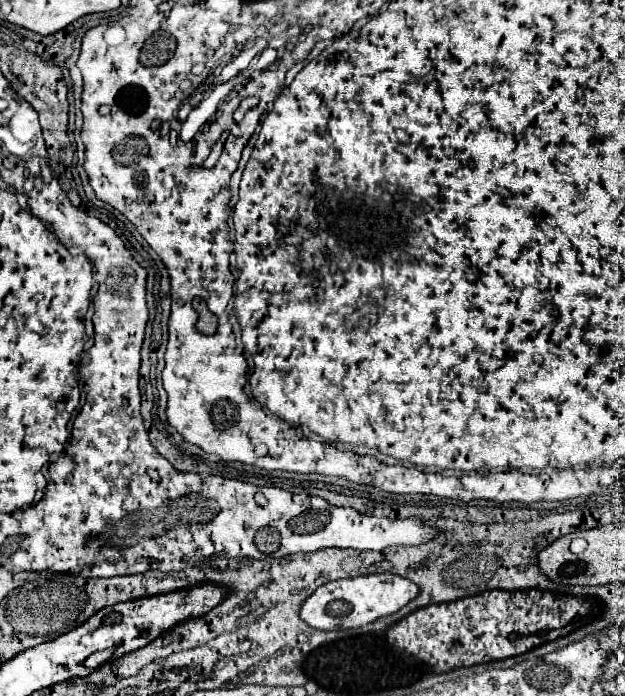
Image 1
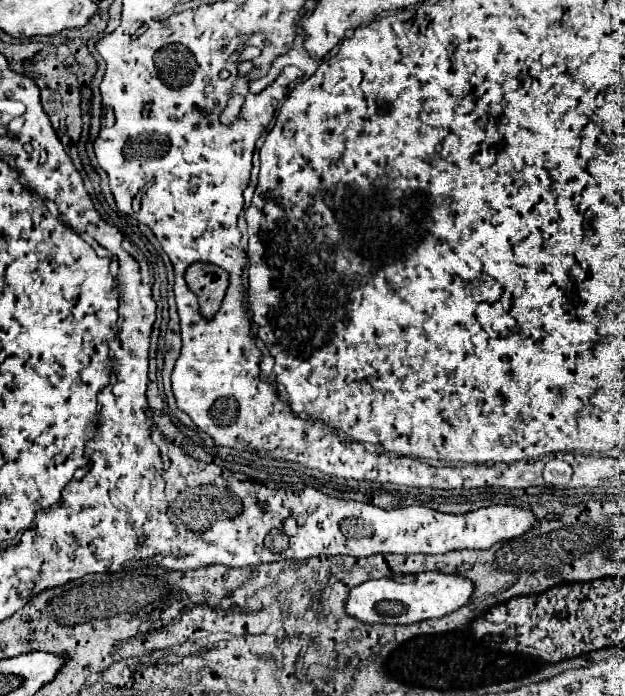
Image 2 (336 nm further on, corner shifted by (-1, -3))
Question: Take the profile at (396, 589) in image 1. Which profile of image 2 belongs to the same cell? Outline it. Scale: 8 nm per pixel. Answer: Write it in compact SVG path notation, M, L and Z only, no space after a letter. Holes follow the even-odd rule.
M421 572L421 574L397 574L391 578L367 580L349 590L345 612L363 624L413 624L429 618L441 618L467 604L473 592L473 584L461 576Z

